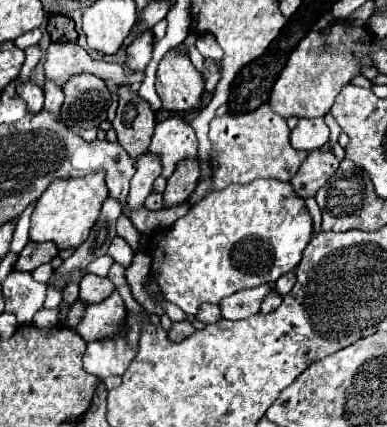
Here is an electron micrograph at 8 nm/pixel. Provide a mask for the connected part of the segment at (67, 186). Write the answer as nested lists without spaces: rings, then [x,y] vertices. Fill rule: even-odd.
[[[97,171],[93,175],[85,175],[85,177],[55,179],[37,201],[37,207],[31,217],[29,239],[35,243],[53,241],[59,249],[79,247],[87,239],[95,221],[99,219],[101,207],[107,197],[109,197],[109,189],[105,185],[103,171]]]

